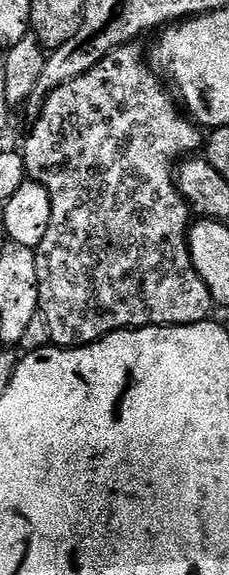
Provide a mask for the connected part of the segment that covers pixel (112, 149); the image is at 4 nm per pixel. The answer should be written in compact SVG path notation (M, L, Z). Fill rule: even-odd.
M133 42L119 47L81 77L53 89L53 93L49 93L47 98L42 100L43 112L40 113L39 120L32 125L27 144L21 147L28 180L40 183L49 193L53 205L53 217L49 217L49 230L45 232L45 241L41 241L41 245L34 248L34 252L39 282L39 306L45 321L49 321L51 342L57 347L83 347L87 343L96 343L98 339L112 335L114 331L137 327L184 327L190 323L205 323L210 316L207 314L210 313L211 307L213 308L209 289L205 281L201 281L191 260L187 233L193 222L193 212L179 192L177 182L177 164L194 156L198 152L195 150L204 146L205 135L186 114L181 113L176 96L153 70L148 56L139 46L138 42Z

